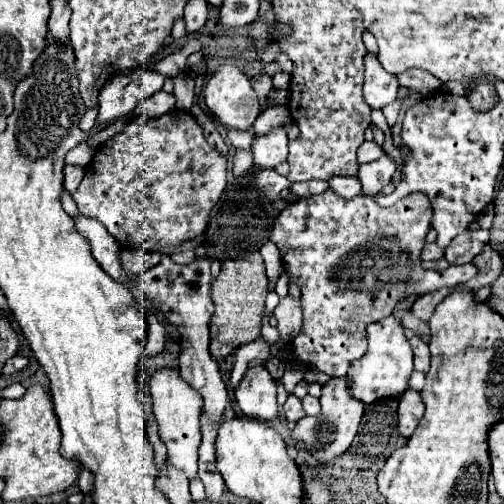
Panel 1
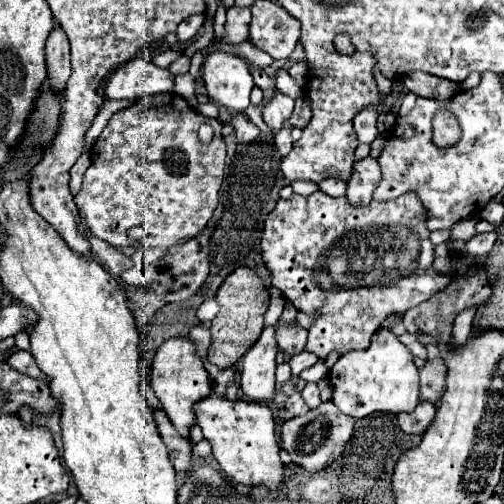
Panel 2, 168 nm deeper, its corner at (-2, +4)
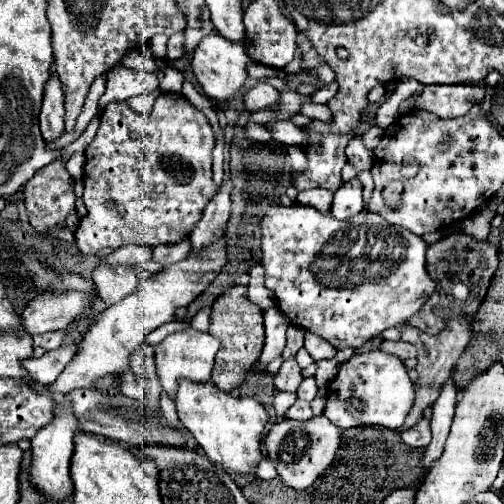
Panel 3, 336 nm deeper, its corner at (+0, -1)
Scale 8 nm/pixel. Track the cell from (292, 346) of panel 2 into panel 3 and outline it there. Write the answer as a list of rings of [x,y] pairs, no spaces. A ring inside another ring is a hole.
[[[296,358],[284,360],[278,374],[274,376],[274,388],[280,392],[296,392],[300,382],[302,382],[302,370],[296,364]]]

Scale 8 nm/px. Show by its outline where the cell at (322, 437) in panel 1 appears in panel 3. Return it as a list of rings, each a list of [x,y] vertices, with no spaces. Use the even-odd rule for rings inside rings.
[[[314,416],[310,422],[282,420],[270,428],[264,444],[268,458],[276,464],[276,478],[292,490],[306,490],[330,466],[340,446],[340,428],[328,422],[326,416]]]

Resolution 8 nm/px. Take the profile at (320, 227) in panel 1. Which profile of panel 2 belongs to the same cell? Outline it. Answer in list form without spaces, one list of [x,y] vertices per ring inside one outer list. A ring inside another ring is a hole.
[[[322,191],[308,197],[294,193],[290,199],[276,203],[264,223],[262,259],[272,271],[274,287],[312,319],[306,351],[316,353],[320,359],[326,359],[332,351],[340,355],[352,349],[362,351],[388,315],[404,313],[440,291],[440,273],[432,267],[432,243],[428,237],[416,241],[416,231],[426,231],[426,207],[418,201],[416,193],[404,193],[384,203],[372,201],[364,207],[354,207],[346,197],[334,199]]]

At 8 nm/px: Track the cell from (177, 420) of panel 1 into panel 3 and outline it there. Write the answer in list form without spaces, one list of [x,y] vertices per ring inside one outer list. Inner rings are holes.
[[[192,326],[166,336],[154,348],[154,352],[156,352],[156,370],[158,370],[158,378],[160,378],[162,388],[174,398],[178,378],[190,378],[192,382],[208,382],[218,348],[220,348],[220,342],[214,336],[210,336],[208,332],[200,332]]]

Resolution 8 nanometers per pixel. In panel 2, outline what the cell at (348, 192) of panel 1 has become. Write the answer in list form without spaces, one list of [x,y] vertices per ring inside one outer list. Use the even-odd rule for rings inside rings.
[[[326,179],[318,187],[320,187],[320,191],[328,193],[330,197],[342,197],[342,195],[346,195],[346,183],[338,181],[338,179]]]

